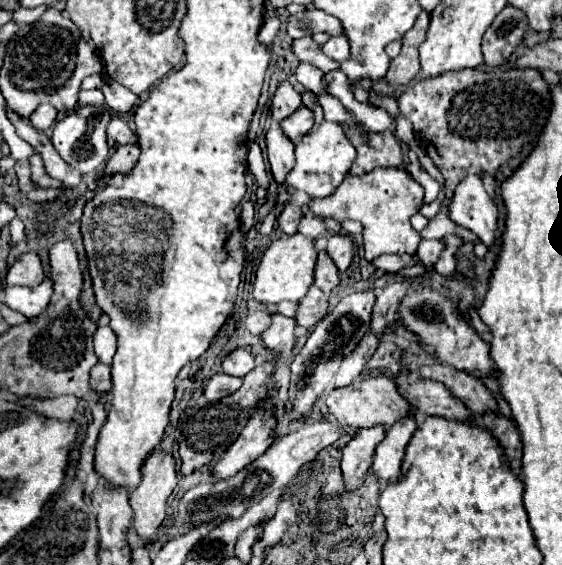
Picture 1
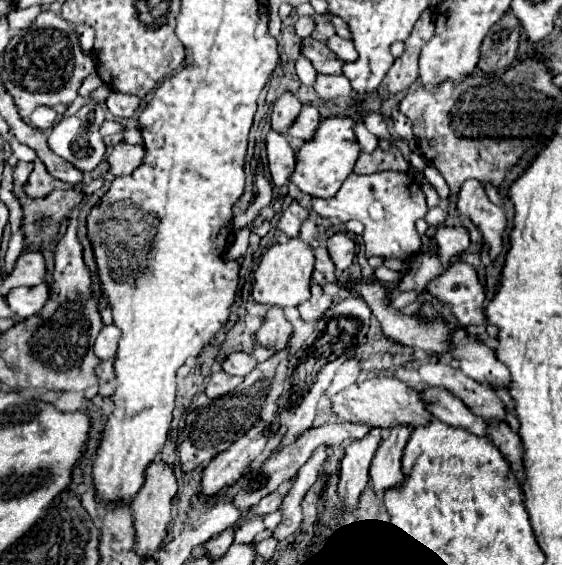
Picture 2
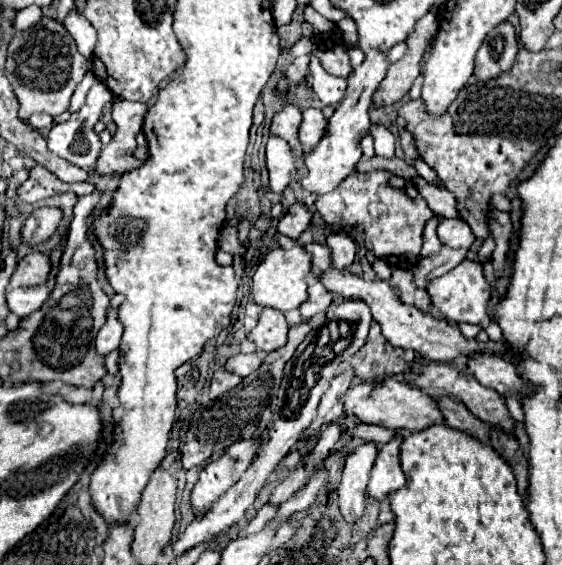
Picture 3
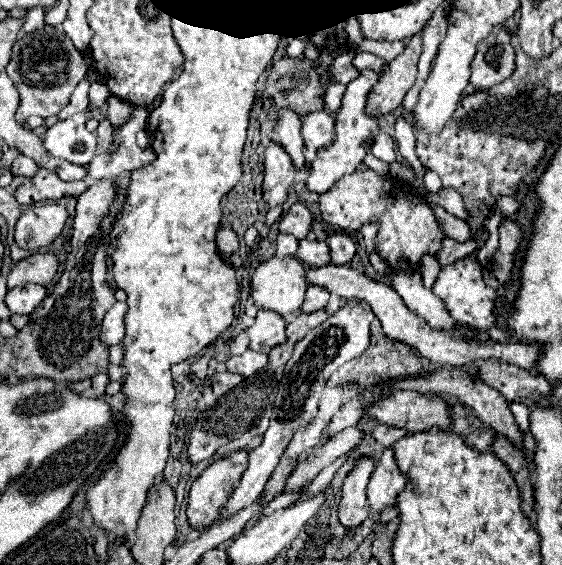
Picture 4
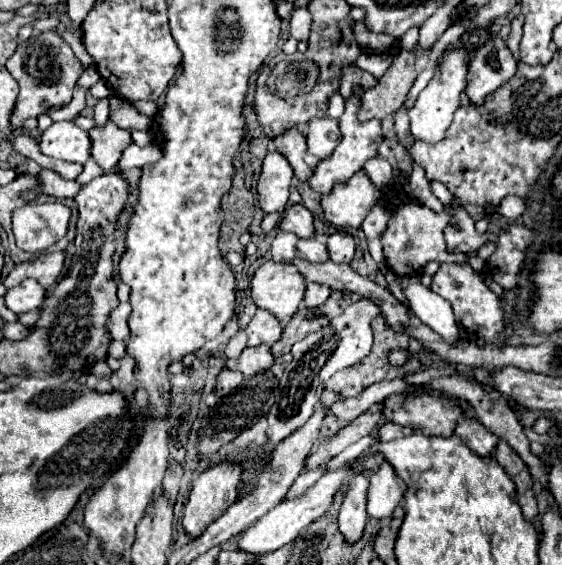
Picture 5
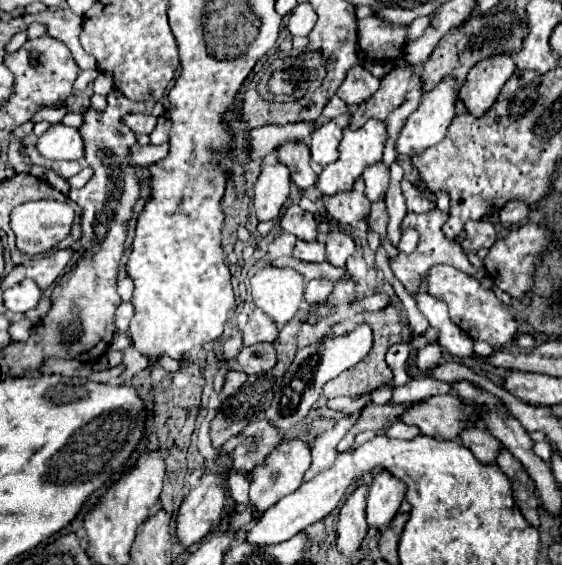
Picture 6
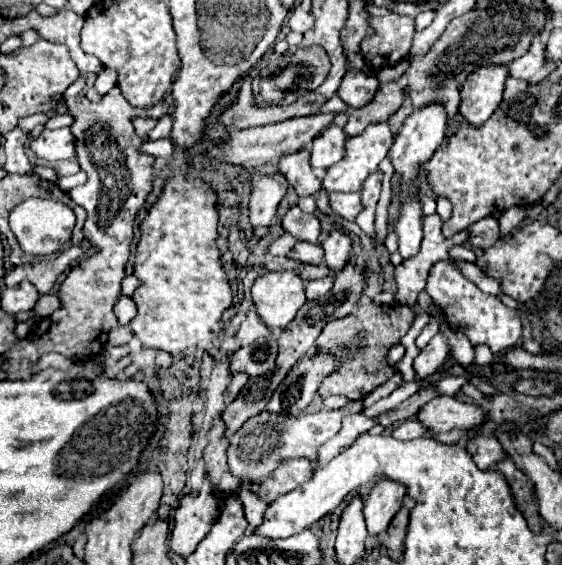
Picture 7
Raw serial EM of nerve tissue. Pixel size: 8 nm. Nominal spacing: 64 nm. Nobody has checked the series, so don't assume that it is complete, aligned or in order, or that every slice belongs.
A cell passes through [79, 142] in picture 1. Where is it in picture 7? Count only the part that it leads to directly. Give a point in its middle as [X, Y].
[50, 145]

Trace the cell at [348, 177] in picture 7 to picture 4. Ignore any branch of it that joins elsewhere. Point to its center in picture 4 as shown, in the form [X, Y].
[356, 132]

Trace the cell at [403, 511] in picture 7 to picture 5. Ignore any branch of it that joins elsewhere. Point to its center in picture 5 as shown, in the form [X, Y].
[385, 545]

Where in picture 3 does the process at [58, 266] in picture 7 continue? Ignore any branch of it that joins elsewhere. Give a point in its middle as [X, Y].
[33, 270]

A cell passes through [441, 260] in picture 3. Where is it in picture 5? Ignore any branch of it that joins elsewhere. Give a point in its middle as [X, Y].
[461, 235]

